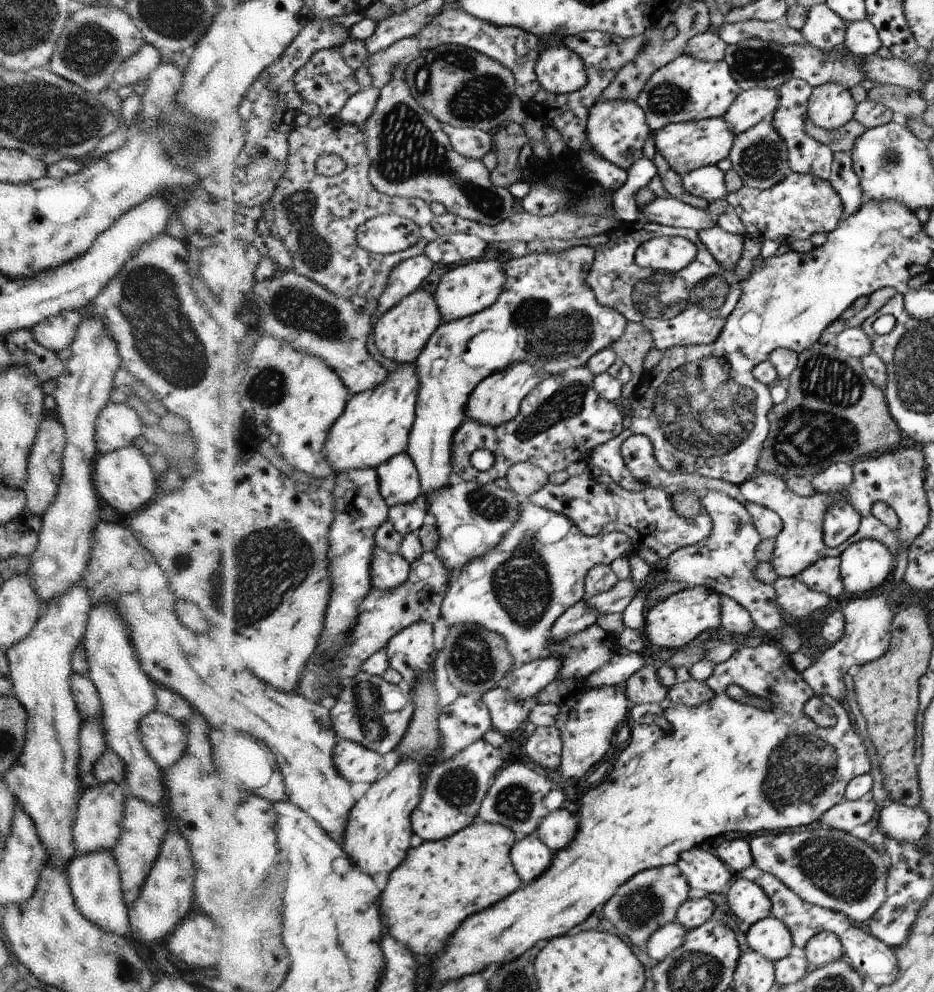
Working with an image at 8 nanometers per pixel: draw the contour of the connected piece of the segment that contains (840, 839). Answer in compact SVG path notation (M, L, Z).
M821 826L814 830L792 829L780 834L762 834L749 840L753 864L763 872L778 878L804 902L840 912L852 922L864 922L875 917L874 912L882 908L886 899L886 866L882 856L870 844L850 833Z

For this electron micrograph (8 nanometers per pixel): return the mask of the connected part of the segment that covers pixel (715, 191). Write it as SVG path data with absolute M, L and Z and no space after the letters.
M717 165L702 166L681 177L686 192L704 198L709 204L728 194L725 173Z

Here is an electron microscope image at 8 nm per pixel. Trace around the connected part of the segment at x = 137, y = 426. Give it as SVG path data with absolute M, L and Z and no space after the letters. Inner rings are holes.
M108 402L96 420L96 445L99 454L113 452L118 448L133 445L134 439L143 435L143 424L139 412L127 403Z

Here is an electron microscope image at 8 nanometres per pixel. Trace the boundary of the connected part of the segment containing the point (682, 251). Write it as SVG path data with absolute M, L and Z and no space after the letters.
M660 236L641 245L634 254L634 264L668 273L680 272L694 262L696 246L680 236Z

